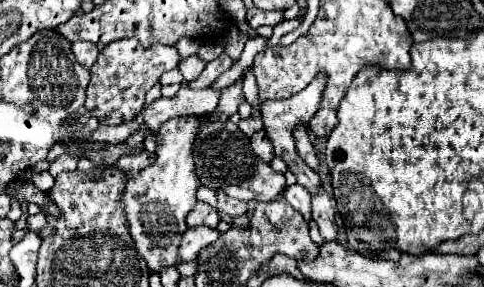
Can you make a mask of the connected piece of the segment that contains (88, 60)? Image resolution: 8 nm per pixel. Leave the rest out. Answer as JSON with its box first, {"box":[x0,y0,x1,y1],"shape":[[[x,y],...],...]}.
{"box":[73,41,99,67],"shape":[[[75,41],[73,43],[73,53],[77,57],[77,61],[83,65],[83,67],[91,67],[99,55],[99,49],[95,43],[91,41]]]}

